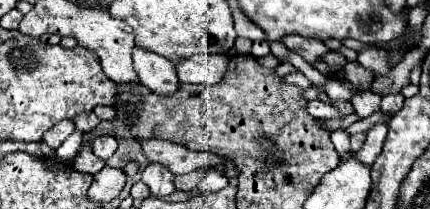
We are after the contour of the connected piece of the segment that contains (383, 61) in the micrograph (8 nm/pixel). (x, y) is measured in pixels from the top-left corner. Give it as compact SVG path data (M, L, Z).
M365 46L357 54L359 54L357 56L357 62L361 66L365 66L367 70L373 70L375 74L387 74L391 70L389 68L389 62L387 62L387 50L383 50L383 48Z

